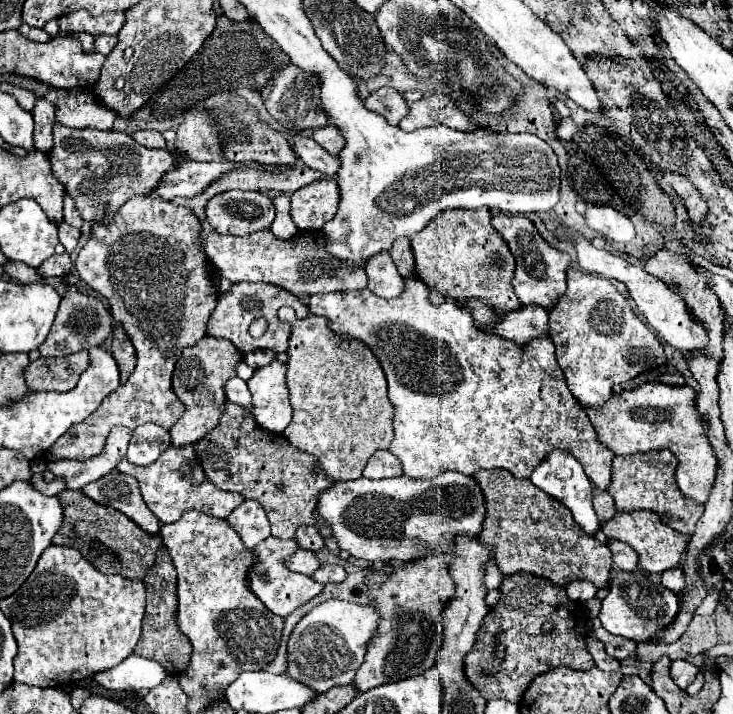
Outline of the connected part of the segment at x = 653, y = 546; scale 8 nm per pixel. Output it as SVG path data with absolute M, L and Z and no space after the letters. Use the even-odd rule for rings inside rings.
M637 510L637 512L623 512L617 514L613 520L605 522L603 528L607 538L617 538L625 544L629 544L633 550L637 550L639 554L639 570L645 574L661 574L663 570L669 568L677 568L679 566L679 558L685 554L687 544L689 544L689 536L681 534L677 530L673 530L671 526L665 526L661 522L661 518L649 510Z

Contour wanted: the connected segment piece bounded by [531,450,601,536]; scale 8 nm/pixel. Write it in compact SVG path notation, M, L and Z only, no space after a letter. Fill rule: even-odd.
M554 450L543 461L539 468L535 468L533 474L531 474L531 482L541 488L543 492L547 492L549 496L561 500L573 514L573 518L577 520L577 524L581 524L581 528L587 532L587 534L595 534L595 530L601 526L597 516L595 516L595 510L593 510L593 484L591 480L585 476L583 472L583 466L573 458L573 455L569 452L562 450Z

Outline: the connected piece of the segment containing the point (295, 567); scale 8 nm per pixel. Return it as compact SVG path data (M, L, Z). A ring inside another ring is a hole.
M299 548L293 556L285 560L285 568L289 568L291 572L301 572L305 576L311 576L319 568L319 560L311 550Z

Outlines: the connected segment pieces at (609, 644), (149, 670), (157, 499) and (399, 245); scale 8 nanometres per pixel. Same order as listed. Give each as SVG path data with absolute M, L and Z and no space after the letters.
M597 618L593 620L591 636L595 636L597 640L601 640L601 642L605 644L605 652L607 652L609 656L613 656L615 660L623 660L623 658L631 656L633 650L635 650L635 646L637 646L635 642L629 642L627 638L617 638L617 636L605 632L603 626L601 626L601 622L599 622Z
M131 654L111 670L97 672L93 678L107 690L151 690L167 676L167 672L153 660Z
M187 444L181 448L169 446L169 450L165 450L149 466L135 466L123 458L119 462L117 470L123 474L131 474L139 480L143 500L151 508L151 512L161 520L161 524L177 522L185 510L201 510L201 512L217 516L217 518L227 518L241 502L245 502L245 498L241 498L241 494L223 492L207 480L205 470L203 470L199 458L195 456L195 444Z
M397 238L397 242L393 242L393 248L389 250L399 274L403 274L405 278L411 278L415 274L415 260L413 260L413 250L411 250L411 242L409 238Z

